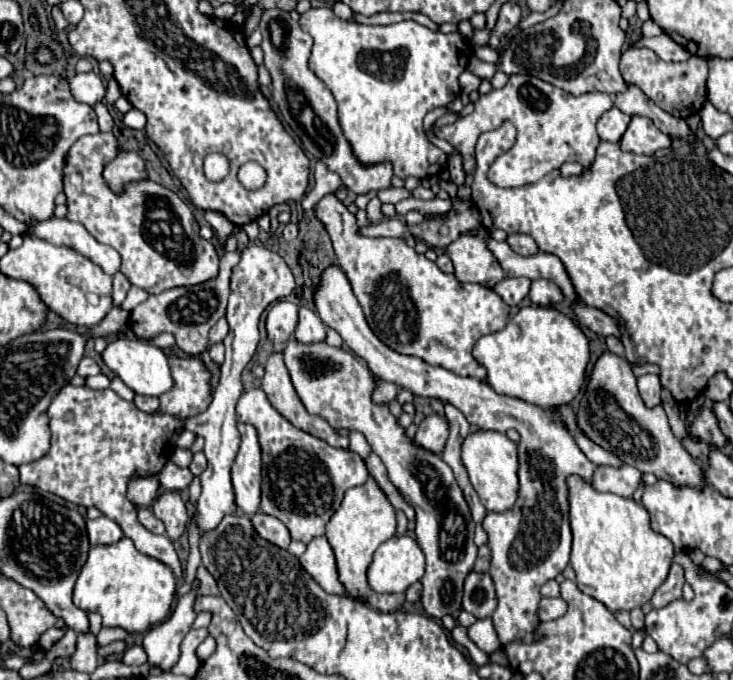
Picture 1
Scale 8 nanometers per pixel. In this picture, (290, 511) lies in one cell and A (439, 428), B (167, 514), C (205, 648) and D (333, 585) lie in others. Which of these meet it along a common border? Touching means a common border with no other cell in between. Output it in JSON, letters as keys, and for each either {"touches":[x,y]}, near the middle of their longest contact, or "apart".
{"A":"apart","B":"apart","C":"apart","D":{"touches":[315,536]}}

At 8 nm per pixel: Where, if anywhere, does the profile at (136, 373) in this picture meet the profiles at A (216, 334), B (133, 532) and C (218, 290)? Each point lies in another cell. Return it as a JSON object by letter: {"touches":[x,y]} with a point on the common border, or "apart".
{"A":"apart","B":{"touches":[170,373]},"C":{"touches":[138,338]}}

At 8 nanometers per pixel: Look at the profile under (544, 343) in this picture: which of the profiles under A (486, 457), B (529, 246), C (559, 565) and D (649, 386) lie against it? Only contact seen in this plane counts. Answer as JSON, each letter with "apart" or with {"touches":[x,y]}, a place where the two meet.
{"A":"apart","B":"apart","C":{"touches":[515,397]},"D":"apart"}

